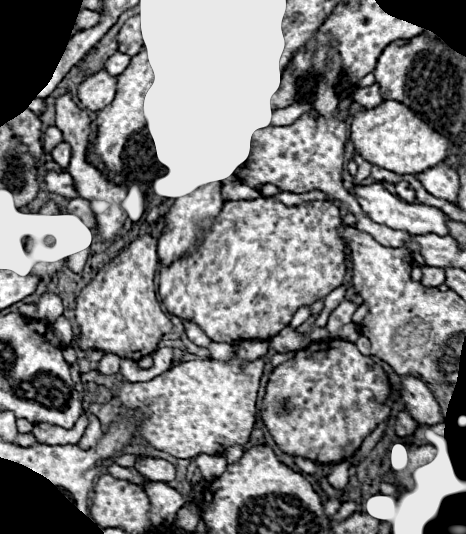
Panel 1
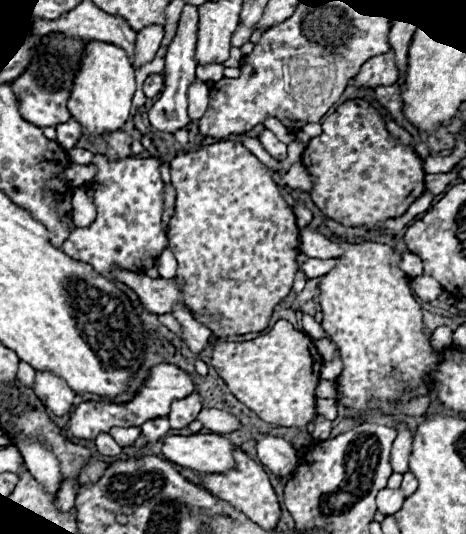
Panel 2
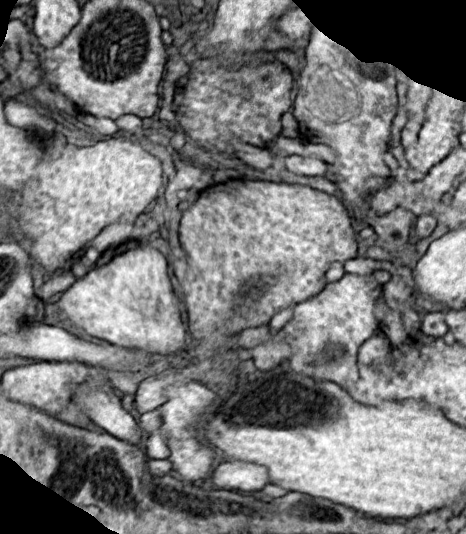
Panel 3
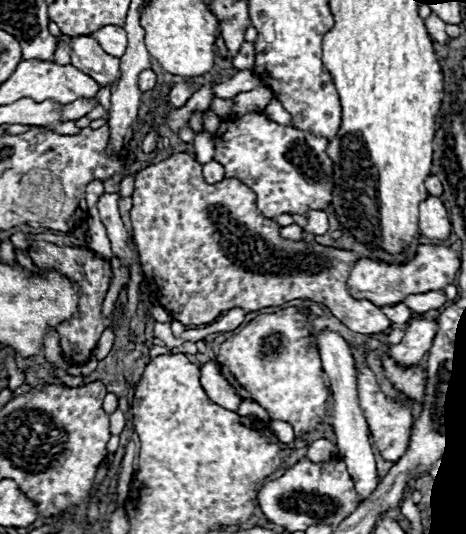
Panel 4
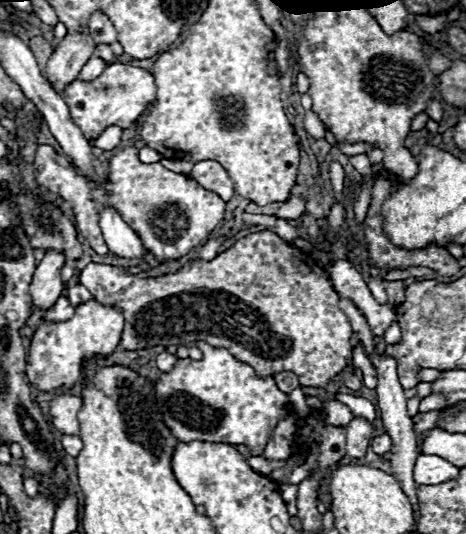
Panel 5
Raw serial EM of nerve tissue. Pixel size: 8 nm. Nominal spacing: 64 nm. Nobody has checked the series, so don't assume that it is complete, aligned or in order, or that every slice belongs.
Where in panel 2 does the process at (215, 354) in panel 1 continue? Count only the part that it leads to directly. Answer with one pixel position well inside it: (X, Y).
(311, 268)

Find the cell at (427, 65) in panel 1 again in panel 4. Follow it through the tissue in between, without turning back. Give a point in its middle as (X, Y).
(233, 15)

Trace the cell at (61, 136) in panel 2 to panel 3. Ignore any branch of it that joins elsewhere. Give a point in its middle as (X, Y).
(434, 325)

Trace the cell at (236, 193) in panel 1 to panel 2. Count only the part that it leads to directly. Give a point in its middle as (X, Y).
(165, 265)

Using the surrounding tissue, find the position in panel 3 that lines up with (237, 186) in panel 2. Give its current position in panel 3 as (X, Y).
(297, 218)

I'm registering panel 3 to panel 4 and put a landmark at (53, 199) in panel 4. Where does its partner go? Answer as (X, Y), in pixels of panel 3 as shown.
(326, 110)

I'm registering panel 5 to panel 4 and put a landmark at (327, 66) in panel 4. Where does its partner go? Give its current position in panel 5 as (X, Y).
(207, 511)

